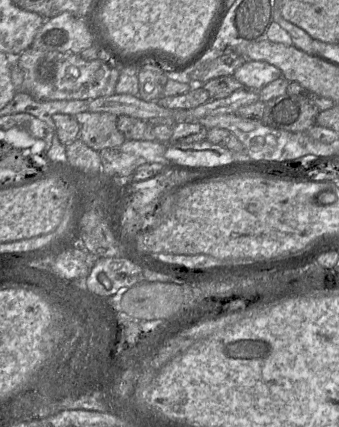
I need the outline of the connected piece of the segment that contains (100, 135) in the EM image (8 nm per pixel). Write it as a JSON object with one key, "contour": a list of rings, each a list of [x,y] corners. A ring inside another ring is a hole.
{"contour":[[[81,112],[75,115],[80,126],[79,139],[100,151],[122,145],[127,139],[117,128],[118,116],[107,112]]]}

